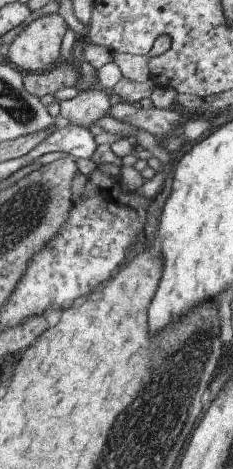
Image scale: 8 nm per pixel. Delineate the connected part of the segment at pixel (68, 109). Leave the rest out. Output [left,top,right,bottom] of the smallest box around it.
[39,86,120,127]

